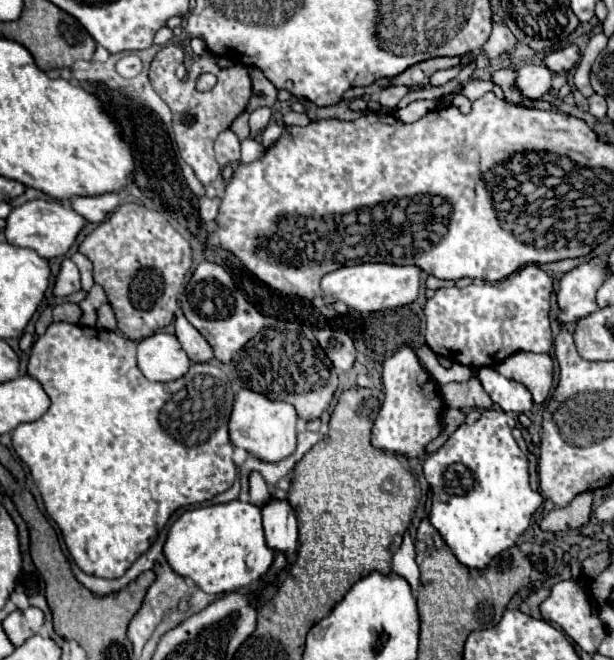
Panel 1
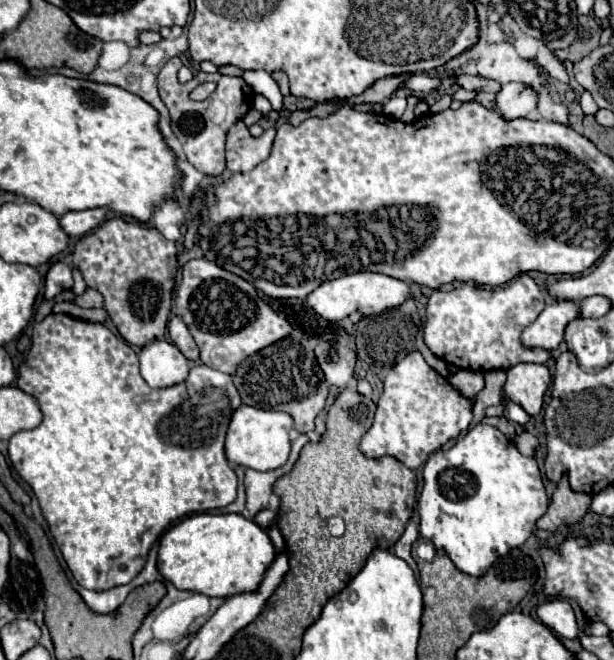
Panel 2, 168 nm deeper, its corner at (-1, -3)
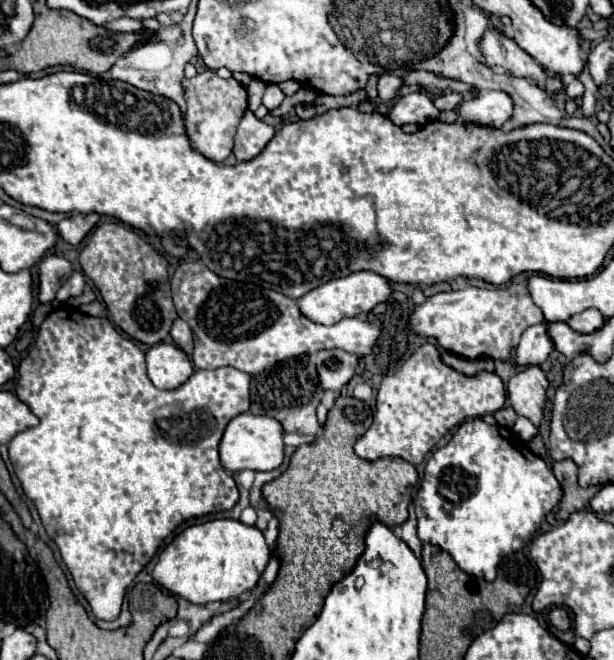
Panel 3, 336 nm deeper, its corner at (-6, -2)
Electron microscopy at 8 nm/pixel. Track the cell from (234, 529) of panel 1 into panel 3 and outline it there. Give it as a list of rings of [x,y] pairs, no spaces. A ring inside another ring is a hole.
[[[220,518],[188,526],[184,532],[180,532],[160,554],[152,576],[168,592],[178,594],[194,604],[214,600],[226,602],[250,592],[258,584],[268,560],[268,544],[256,526],[246,526],[240,520]]]

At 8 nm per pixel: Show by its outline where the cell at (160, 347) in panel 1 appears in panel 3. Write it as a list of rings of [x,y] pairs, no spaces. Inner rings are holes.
[[[154,344],[146,352],[148,378],[160,390],[174,390],[192,376],[190,358],[174,344]]]

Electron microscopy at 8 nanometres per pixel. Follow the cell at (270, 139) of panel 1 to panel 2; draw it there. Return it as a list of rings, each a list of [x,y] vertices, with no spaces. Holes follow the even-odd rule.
[[[237,121],[227,133],[227,167],[233,173],[251,171],[265,161],[271,153],[275,129],[265,129],[259,137],[253,137],[243,121]]]

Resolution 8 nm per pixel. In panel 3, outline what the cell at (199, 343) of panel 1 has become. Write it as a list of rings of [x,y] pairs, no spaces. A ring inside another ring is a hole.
[[[176,318],[174,324],[172,324],[172,332],[170,332],[170,334],[172,334],[174,342],[190,356],[192,350],[194,350],[194,338],[192,338],[190,326],[188,326],[182,318]]]

